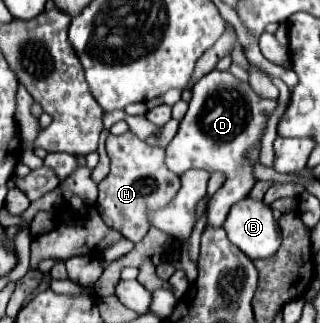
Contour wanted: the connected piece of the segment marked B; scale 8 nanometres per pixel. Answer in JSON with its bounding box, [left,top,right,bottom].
[223,197,281,259]

